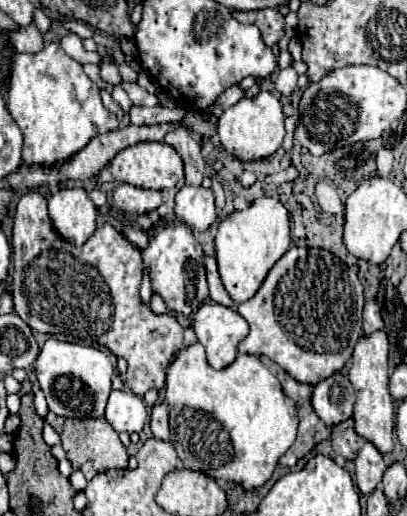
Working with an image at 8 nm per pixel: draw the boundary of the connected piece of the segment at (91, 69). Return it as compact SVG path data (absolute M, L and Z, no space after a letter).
M84 64L84 72L86 72L86 76L90 78L90 80L94 80L100 88L106 88L108 92L112 90L112 86L110 84L106 84L106 82L102 82L100 80L100 74L98 74L98 66L96 64Z

